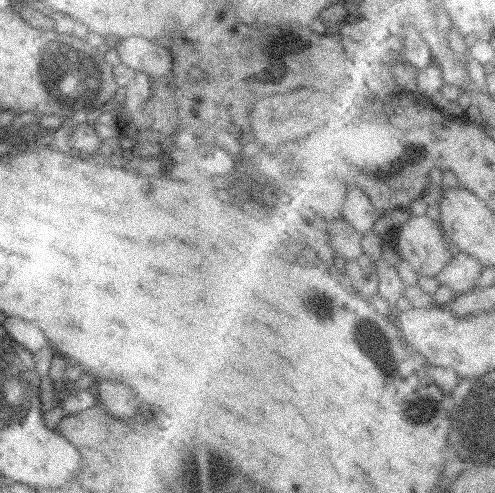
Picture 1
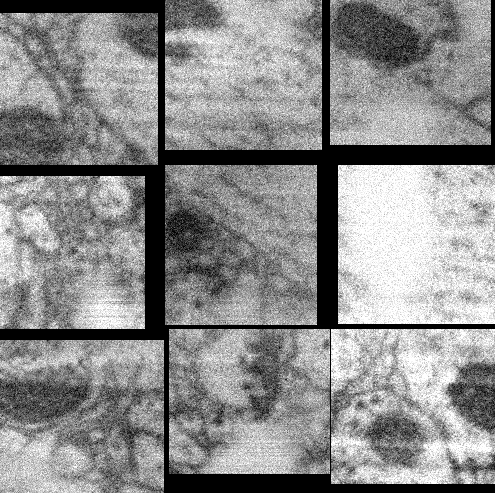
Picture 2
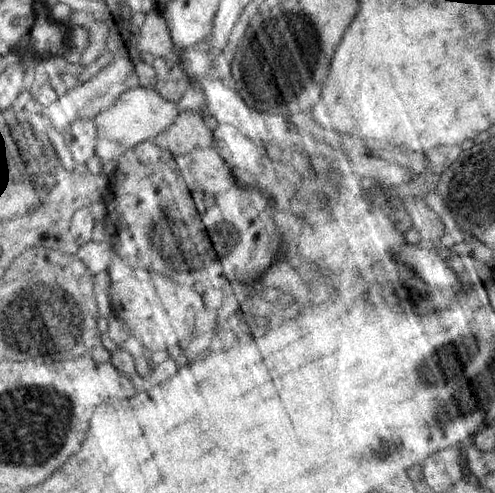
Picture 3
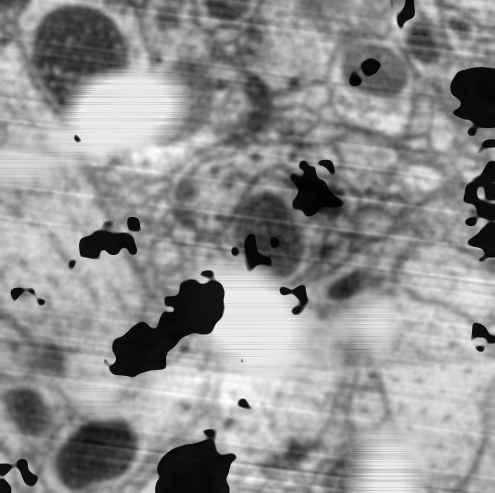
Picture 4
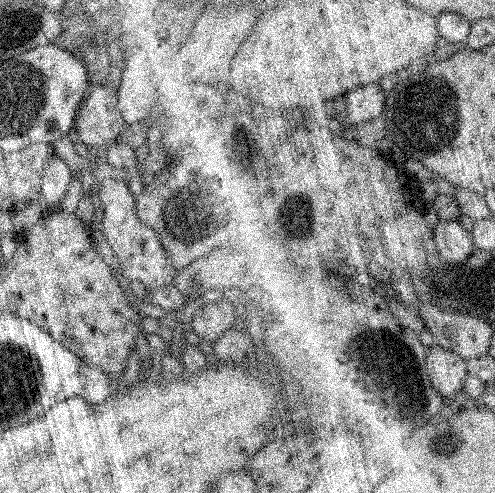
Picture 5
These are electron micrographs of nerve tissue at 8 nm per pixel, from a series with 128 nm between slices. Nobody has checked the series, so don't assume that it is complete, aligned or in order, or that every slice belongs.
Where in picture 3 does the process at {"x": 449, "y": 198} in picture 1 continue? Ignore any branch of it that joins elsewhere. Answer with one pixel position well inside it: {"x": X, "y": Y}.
{"x": 44, "y": 309}

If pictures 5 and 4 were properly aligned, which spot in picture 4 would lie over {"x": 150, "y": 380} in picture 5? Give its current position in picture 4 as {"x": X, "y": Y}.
{"x": 92, "y": 203}

